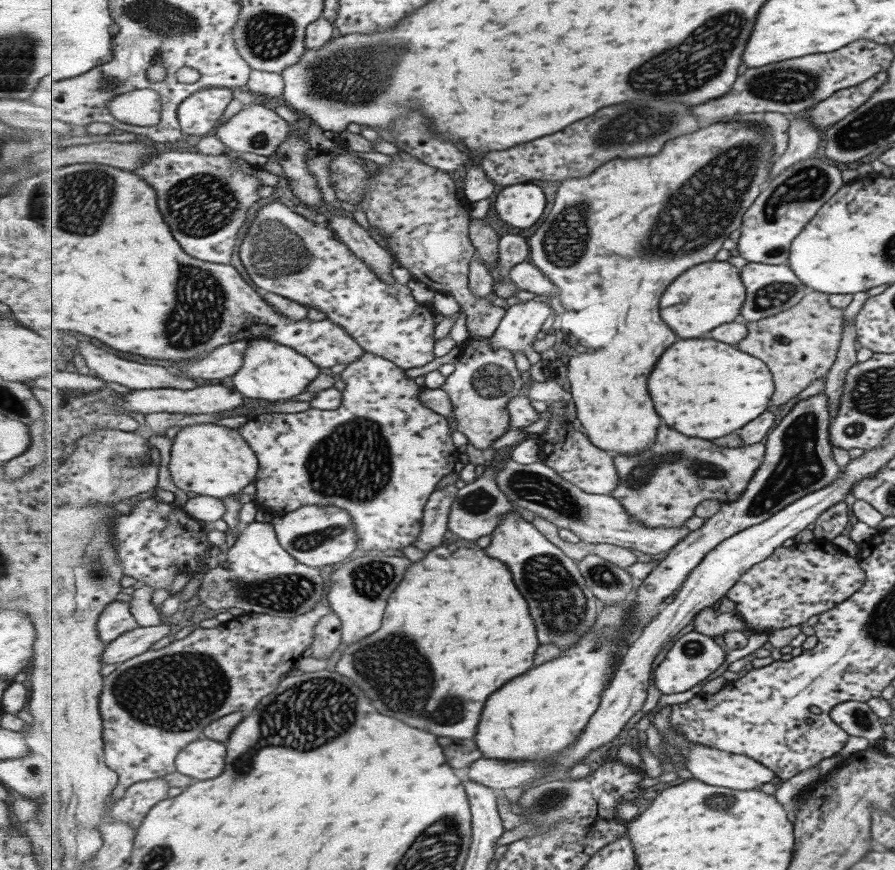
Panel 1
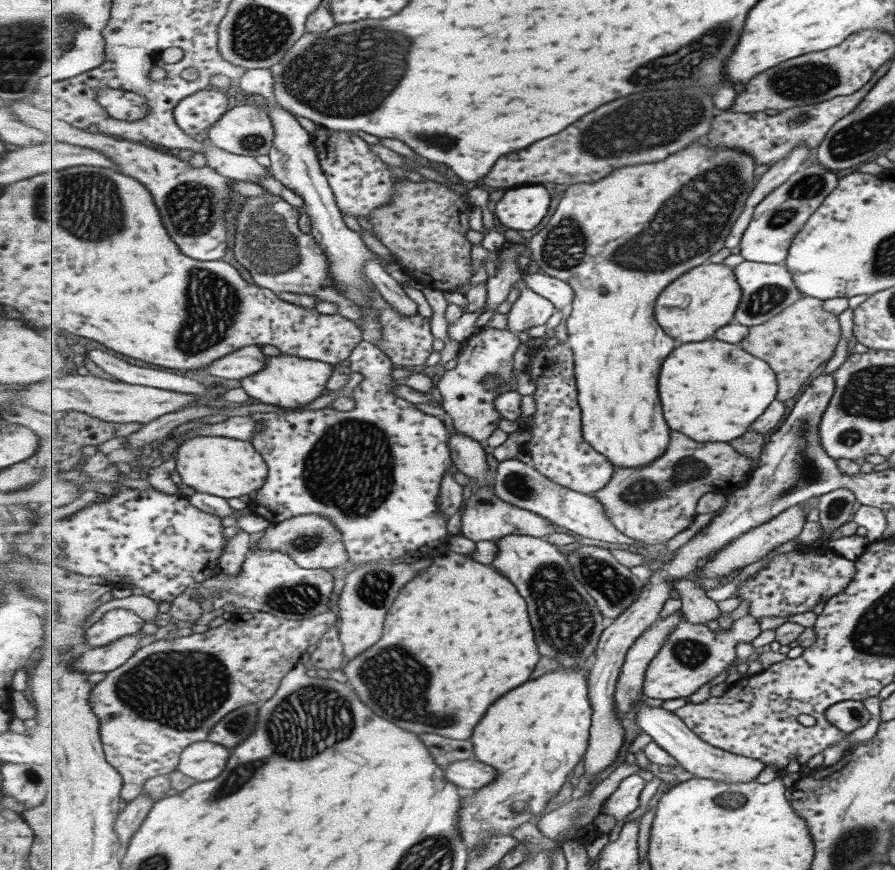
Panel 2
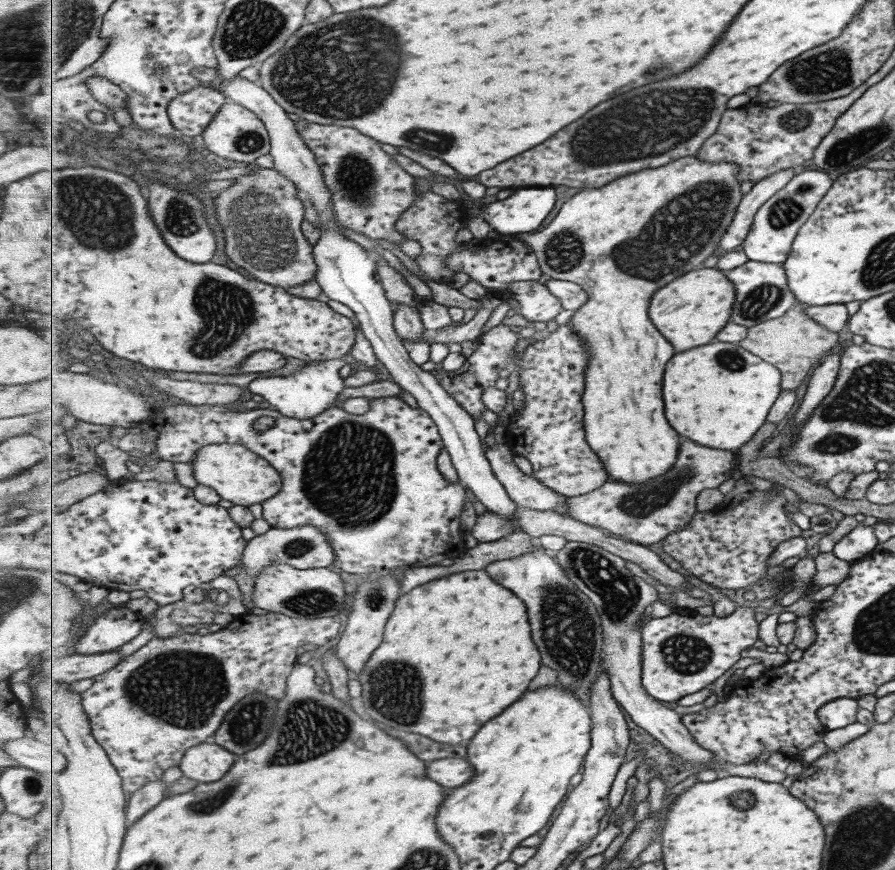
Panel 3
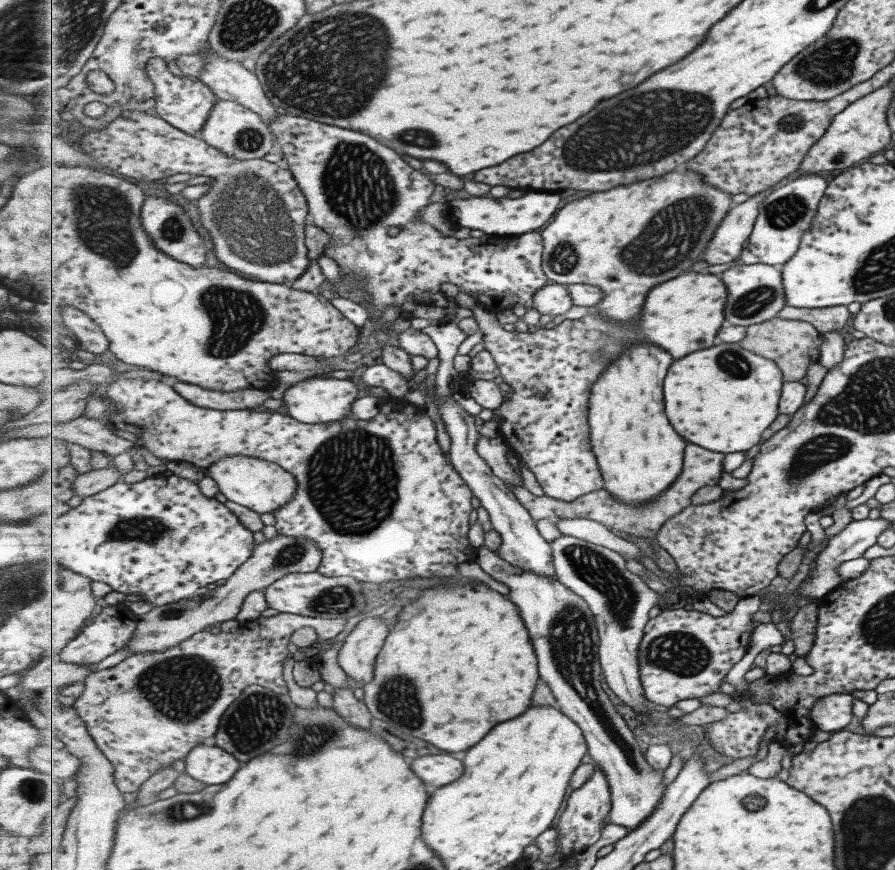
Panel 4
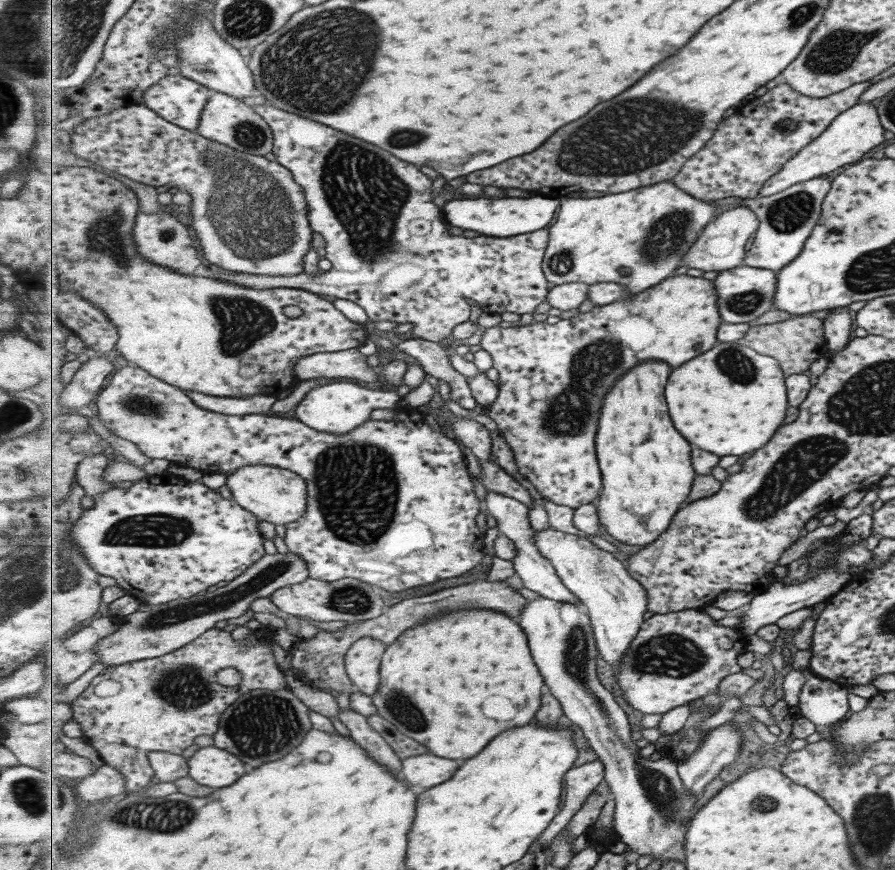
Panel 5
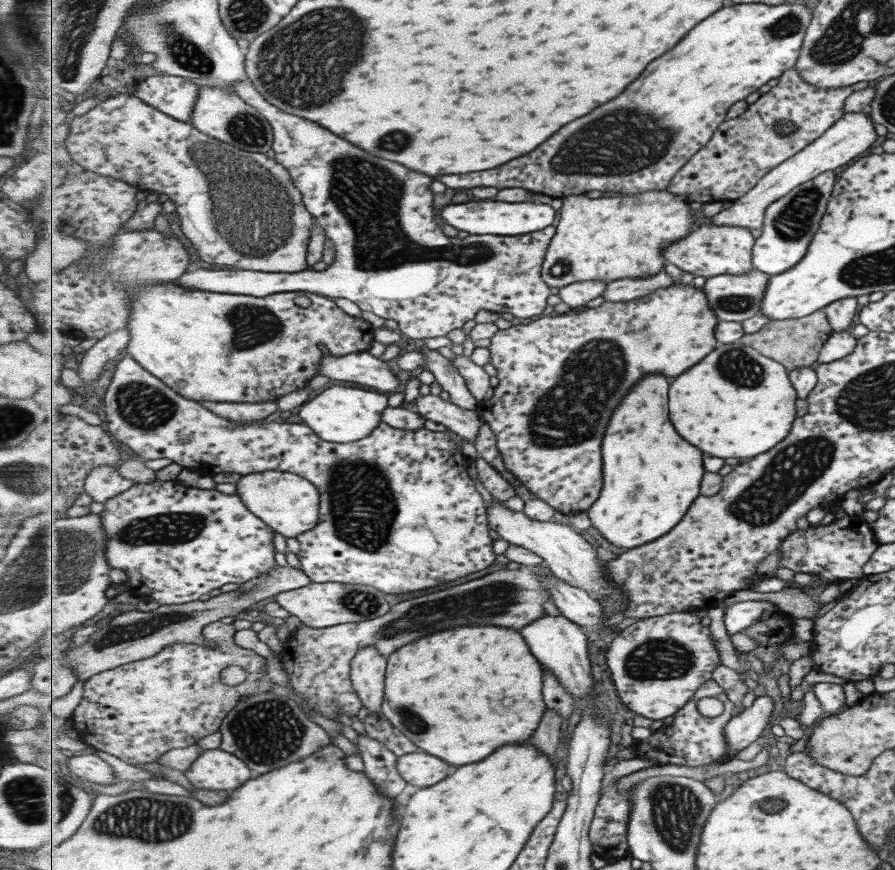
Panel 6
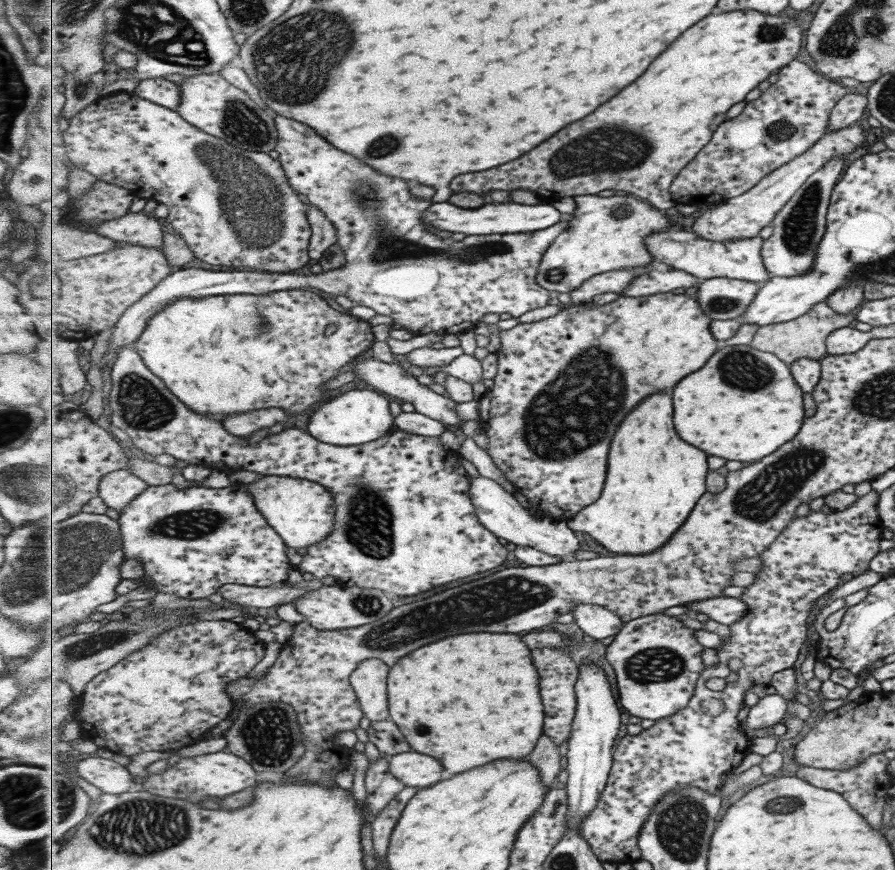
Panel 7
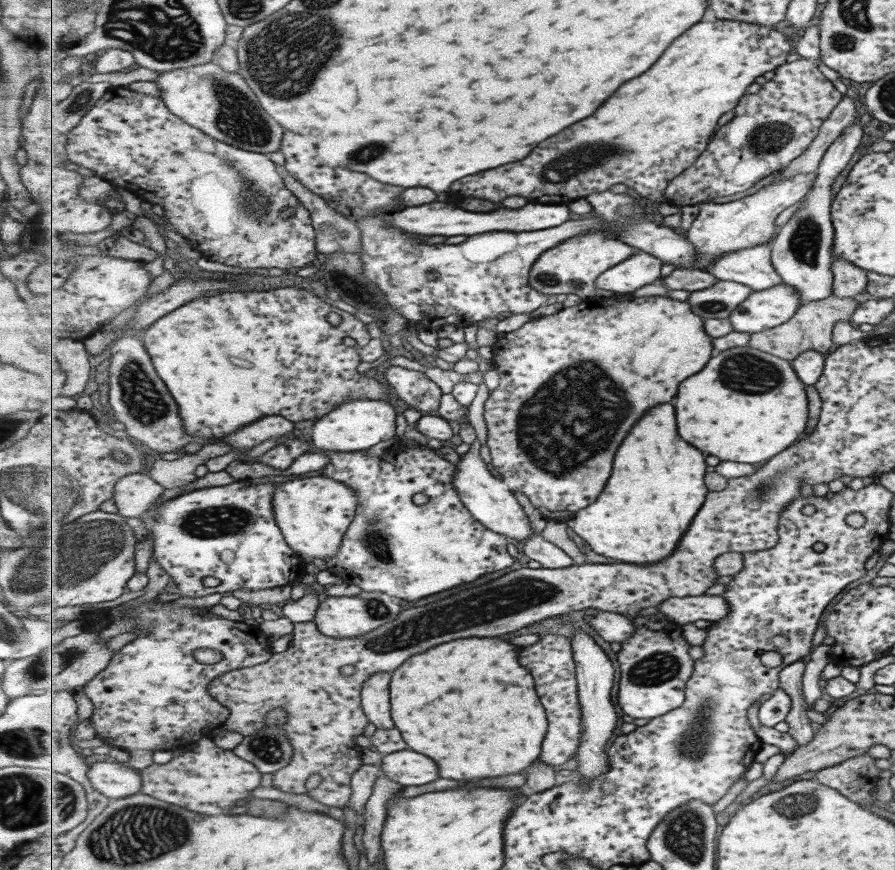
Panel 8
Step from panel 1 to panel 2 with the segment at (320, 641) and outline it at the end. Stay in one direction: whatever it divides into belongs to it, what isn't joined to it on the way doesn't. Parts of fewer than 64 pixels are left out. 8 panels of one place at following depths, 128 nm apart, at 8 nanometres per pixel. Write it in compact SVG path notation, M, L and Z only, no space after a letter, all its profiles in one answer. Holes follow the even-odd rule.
M339 624L329 628L329 632L323 636L323 640L317 645L315 651L310 654L310 662L317 668L325 670L341 670L345 666L344 646L340 640Z

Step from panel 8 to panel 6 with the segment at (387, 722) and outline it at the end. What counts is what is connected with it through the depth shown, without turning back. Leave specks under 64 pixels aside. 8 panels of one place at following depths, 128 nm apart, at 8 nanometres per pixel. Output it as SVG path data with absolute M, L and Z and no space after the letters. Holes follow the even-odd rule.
M363 648L352 660L352 684L369 713L382 713L386 695L388 658L377 648Z

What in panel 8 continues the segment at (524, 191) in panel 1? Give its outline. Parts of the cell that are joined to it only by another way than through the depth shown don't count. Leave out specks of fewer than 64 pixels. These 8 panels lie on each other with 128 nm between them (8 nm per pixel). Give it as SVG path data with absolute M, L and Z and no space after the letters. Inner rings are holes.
M433 202L425 206L413 206L397 212L395 216L384 216L386 223L399 227L401 231L425 236L475 236L485 232L531 232L545 230L553 226L561 226L571 218L571 210L567 206L557 204L527 204L523 208L503 208L495 212L469 212L445 202Z

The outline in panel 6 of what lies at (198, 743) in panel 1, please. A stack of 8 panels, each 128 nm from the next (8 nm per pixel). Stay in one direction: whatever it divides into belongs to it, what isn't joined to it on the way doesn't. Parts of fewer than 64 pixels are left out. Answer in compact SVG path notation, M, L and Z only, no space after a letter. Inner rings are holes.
M221 748L205 749L185 772L197 788L231 791L251 778L247 762Z

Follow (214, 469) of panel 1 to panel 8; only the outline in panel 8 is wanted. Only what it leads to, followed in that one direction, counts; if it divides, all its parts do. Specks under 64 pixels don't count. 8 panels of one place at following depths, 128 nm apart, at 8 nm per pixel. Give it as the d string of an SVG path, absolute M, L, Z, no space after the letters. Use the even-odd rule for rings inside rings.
M324 475L293 479L276 486L276 519L289 546L309 563L313 558L330 559L340 551L359 503L360 496L348 484Z

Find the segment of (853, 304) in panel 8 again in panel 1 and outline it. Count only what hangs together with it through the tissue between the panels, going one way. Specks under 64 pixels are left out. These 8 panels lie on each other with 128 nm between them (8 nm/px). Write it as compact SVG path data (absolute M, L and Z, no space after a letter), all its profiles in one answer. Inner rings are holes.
M812 290L789 310L775 316L763 316L761 320L747 324L749 336L743 340L743 344L739 344L739 348L743 352L753 352L753 356L761 356L761 360L765 360L772 369L776 391L771 405L787 404L799 392L809 388L813 380L828 374L829 366L836 360L837 344L843 333L843 311L828 303L828 295Z

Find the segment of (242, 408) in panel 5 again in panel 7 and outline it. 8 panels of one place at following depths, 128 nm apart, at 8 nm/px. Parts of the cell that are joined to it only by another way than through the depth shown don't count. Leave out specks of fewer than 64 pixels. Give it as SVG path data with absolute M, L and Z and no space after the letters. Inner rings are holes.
M264 408L255 412L243 412L237 416L227 416L222 423L228 431L238 437L249 437L260 428L270 428L277 422L283 424L289 415L281 408Z

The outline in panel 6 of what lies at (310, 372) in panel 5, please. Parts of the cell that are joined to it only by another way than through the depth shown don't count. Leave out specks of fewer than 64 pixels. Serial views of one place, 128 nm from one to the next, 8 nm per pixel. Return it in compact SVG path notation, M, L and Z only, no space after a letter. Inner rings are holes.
M368 351L345 356L325 355L320 364L320 375L337 381L370 386L385 393L394 393L402 385L387 361L380 360Z

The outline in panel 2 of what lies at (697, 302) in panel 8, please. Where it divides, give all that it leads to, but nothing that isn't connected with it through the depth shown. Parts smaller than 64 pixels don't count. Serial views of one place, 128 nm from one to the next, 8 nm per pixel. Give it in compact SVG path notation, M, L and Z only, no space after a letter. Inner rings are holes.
M744 260L734 269L736 278L744 289L743 298L745 300L740 302L741 308L737 310L737 320L733 320L733 324L745 324L748 327L757 326L762 322L771 320L804 297L786 264L767 264Z

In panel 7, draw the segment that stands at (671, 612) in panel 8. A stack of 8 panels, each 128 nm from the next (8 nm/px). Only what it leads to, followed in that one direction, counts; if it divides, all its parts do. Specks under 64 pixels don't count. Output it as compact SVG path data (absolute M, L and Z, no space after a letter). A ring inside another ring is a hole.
M742 597L708 598L701 602L685 604L685 607L688 611L704 614L713 621L728 625L729 628L749 613L749 608Z

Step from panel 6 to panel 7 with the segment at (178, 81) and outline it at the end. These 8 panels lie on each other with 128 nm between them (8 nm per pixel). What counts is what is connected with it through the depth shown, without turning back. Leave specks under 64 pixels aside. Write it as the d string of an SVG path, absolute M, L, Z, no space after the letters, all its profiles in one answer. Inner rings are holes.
M162 77L142 80L134 92L147 100L165 105L175 111L178 110L182 101L180 84L175 84Z

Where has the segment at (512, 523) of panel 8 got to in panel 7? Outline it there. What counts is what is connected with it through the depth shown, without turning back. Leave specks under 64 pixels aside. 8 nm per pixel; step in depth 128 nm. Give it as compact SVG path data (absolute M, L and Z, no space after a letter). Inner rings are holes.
M479 475L472 480L472 499L476 504L480 521L495 536L504 538L515 545L532 546L545 554L560 556L563 560L575 560L573 554L581 550L581 542L577 540L577 534L569 526L568 521L533 518L527 507L516 499L513 492L507 492L501 484L497 484L497 482L485 478L485 476Z

